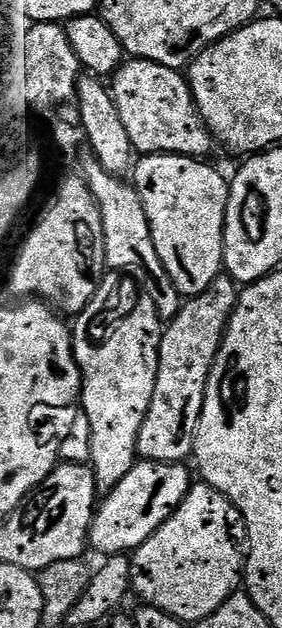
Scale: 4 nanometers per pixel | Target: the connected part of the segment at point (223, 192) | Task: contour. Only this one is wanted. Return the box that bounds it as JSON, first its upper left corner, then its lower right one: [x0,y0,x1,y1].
[132,155,230,297]

